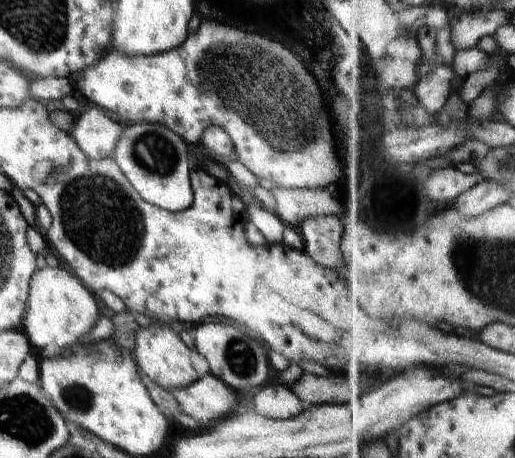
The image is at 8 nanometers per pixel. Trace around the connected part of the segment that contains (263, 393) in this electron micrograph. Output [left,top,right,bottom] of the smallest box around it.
[252,368,304,420]

